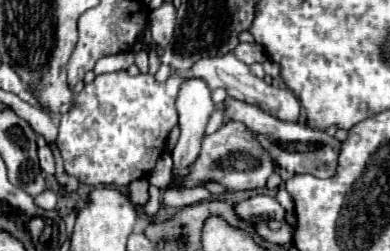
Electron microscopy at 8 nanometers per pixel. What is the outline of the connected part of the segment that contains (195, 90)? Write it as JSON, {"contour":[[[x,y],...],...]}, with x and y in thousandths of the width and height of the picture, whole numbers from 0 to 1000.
{"contour":[[[482,315],[472,331],[472,355],[462,363],[462,402],[451,410],[456,426],[456,458],[462,458],[462,554],[441,602],[441,633],[446,633],[446,665],[441,665],[441,737],[446,753],[456,761],[472,761],[472,721],[482,713],[487,697],[487,673],[497,657],[497,641],[508,633],[508,610],[513,610],[513,570],[523,554],[523,514],[528,514],[528,490],[544,458],[544,442],[559,434],[559,418],[544,410],[544,386],[538,386],[538,355],[528,339],[523,315]]]}

